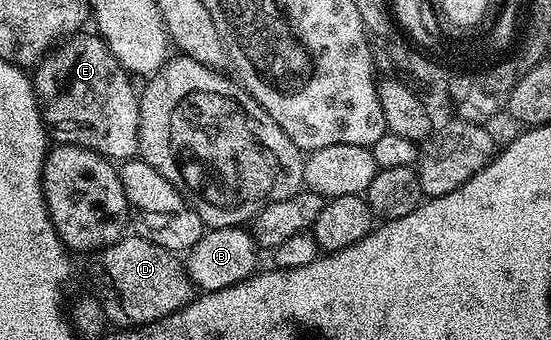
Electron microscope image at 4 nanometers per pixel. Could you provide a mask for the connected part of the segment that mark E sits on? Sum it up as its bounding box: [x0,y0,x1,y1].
[35,32,141,160]

